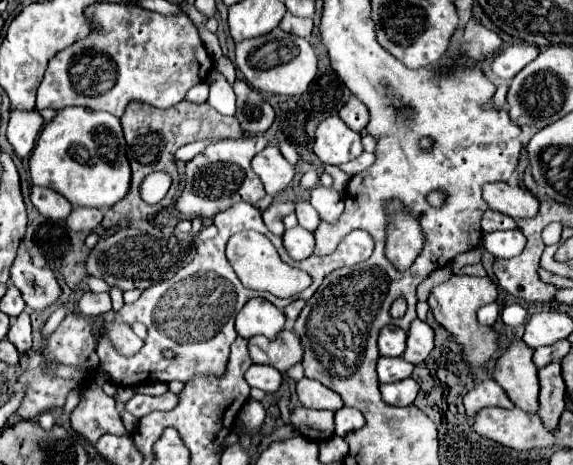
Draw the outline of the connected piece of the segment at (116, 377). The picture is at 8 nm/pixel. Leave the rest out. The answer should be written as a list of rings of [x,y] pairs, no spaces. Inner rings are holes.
[[[238,202],[232,208],[216,214],[214,226],[218,228],[218,236],[208,240],[208,242],[198,244],[196,256],[188,266],[178,270],[170,280],[154,284],[152,288],[146,288],[134,304],[124,304],[124,308],[120,312],[116,312],[116,322],[122,322],[122,324],[140,322],[148,328],[148,336],[146,336],[144,346],[138,354],[134,354],[130,358],[120,356],[116,352],[116,348],[112,346],[112,340],[108,338],[106,330],[104,328],[98,330],[96,352],[102,360],[106,374],[110,376],[110,380],[116,386],[136,386],[136,384],[172,382],[172,380],[188,382],[196,374],[222,374],[226,368],[226,362],[228,362],[230,344],[232,344],[232,340],[236,340],[234,318],[240,312],[240,308],[254,296],[262,296],[262,298],[270,300],[280,310],[292,302],[292,300],[280,300],[272,294],[258,294],[256,290],[248,290],[240,284],[240,280],[236,278],[234,270],[230,268],[230,264],[224,256],[226,242],[232,234],[242,232],[242,230],[262,232],[264,236],[270,238],[270,242],[276,246],[280,258],[286,264],[306,270],[314,282],[310,288],[304,290],[304,300],[308,300],[316,292],[316,288],[322,284],[322,280],[330,272],[344,268],[344,266],[356,266],[364,260],[368,260],[372,250],[374,250],[372,236],[368,236],[368,232],[364,232],[364,230],[356,230],[356,232],[350,232],[342,240],[342,246],[338,246],[336,252],[332,252],[328,256],[322,256],[322,258],[320,256],[308,256],[300,262],[292,260],[282,246],[282,238],[272,234],[264,226],[260,210],[248,202]],[[164,350],[174,352],[174,358],[166,358]]]

